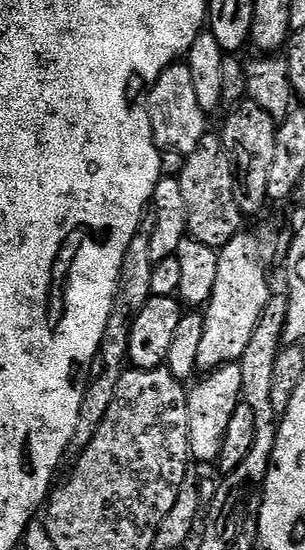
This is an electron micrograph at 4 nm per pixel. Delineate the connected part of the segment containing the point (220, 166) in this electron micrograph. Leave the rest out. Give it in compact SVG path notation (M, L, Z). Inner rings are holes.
M206 132L203 140L199 140L199 148L185 155L180 179L183 204L187 204L188 237L199 240L199 244L207 244L212 250L220 251L221 247L243 230L243 215L233 191L233 160L221 143L220 133Z

